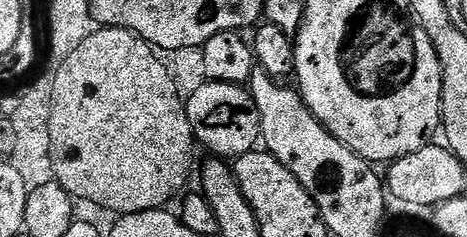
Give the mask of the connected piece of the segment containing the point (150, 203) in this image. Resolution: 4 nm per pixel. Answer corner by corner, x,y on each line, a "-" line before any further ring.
96,29
95,34
85,39
69,54
65,64
62,64
53,75
53,100
47,127
49,128
49,156
55,173
54,181
59,182
61,188
65,188
65,192
69,192
71,197
80,203
92,202
103,210
112,210
115,216
122,216
146,210
164,209
171,204
167,202
173,201
175,197
178,199
184,193
183,185
191,174
191,149
196,149
197,146
195,134
189,124
185,99
173,86
173,80
170,79
169,72
166,70
164,59
160,57
155,47
150,46
144,38
139,38
131,30

